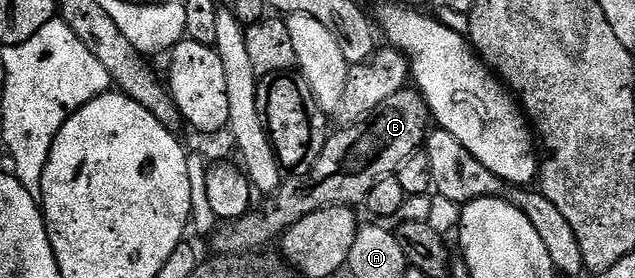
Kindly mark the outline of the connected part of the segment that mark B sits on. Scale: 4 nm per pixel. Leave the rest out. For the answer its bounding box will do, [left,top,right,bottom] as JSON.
[212,89,432,257]

